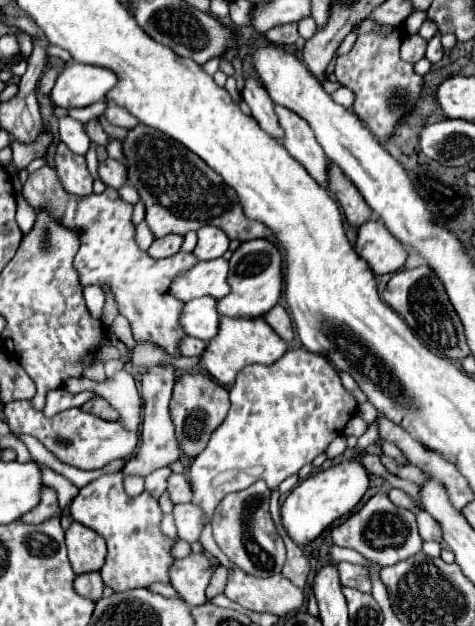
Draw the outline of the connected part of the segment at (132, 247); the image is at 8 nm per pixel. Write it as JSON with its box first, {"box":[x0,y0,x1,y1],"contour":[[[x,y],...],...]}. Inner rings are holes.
{"box":[23,165,197,355],"contour":[[[43,165],[39,171],[29,175],[23,185],[23,195],[35,209],[47,207],[49,213],[59,217],[63,225],[81,229],[81,247],[75,255],[75,269],[79,271],[81,285],[109,285],[117,299],[119,313],[131,323],[135,341],[153,341],[169,355],[177,355],[177,341],[185,335],[179,325],[183,301],[169,295],[169,285],[181,269],[193,267],[197,257],[183,253],[155,261],[147,253],[141,253],[141,249],[137,249],[135,227],[131,223],[133,205],[121,201],[119,193],[109,187],[101,195],[73,197],[61,189],[57,173],[49,165]]]}

